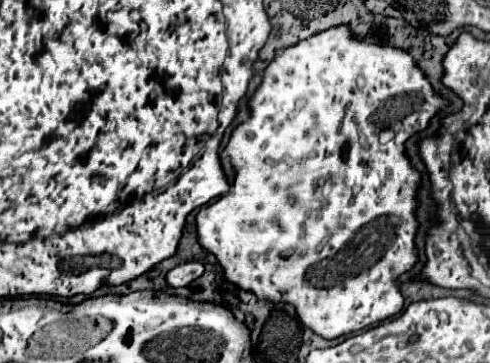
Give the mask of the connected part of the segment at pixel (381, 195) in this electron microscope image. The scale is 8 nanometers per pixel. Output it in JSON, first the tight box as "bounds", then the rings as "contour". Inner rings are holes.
{"bounds":[197,24,449,340],"contour":[[[349,24],[331,26],[305,40],[299,40],[293,46],[275,50],[273,60],[263,70],[261,84],[249,98],[249,120],[233,128],[229,144],[225,146],[225,154],[229,156],[231,166],[235,168],[233,190],[223,194],[217,202],[201,208],[197,214],[199,244],[203,246],[203,250],[211,252],[217,258],[217,262],[223,268],[223,274],[227,276],[231,284],[247,292],[253,292],[257,300],[267,300],[273,304],[279,304],[279,302],[291,304],[299,320],[325,340],[335,340],[339,336],[361,332],[373,324],[393,318],[395,314],[403,310],[403,302],[405,302],[397,278],[409,272],[419,262],[415,236],[419,230],[417,190],[421,186],[421,174],[413,168],[411,160],[407,158],[405,142],[411,136],[425,132],[431,124],[431,118],[437,116],[445,106],[449,106],[449,100],[445,100],[431,86],[427,74],[419,68],[417,60],[405,48],[381,44],[379,40],[373,42],[373,36],[359,36],[351,30]],[[385,128],[391,128],[395,132],[395,138],[387,144],[381,144],[379,132]]]}

